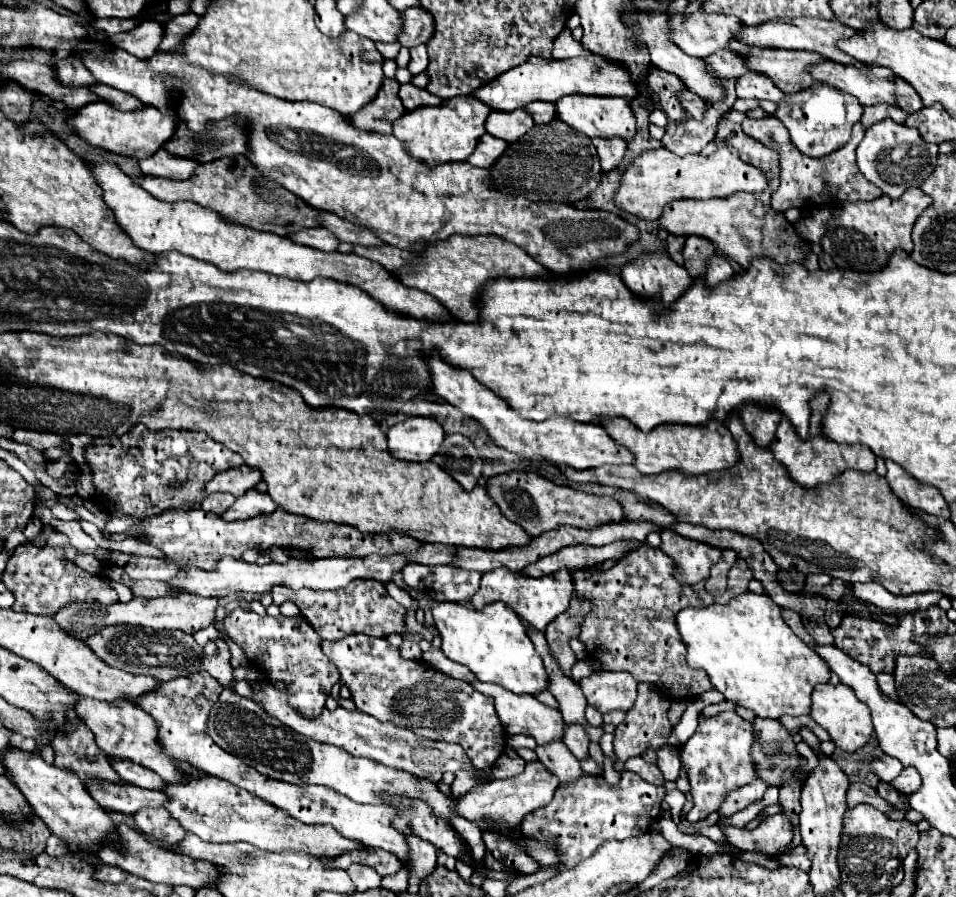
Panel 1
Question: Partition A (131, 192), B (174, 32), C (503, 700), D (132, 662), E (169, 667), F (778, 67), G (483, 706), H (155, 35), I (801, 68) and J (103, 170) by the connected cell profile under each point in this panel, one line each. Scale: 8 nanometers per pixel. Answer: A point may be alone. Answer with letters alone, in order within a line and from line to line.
A J
B
C
D E
F I
G
H

